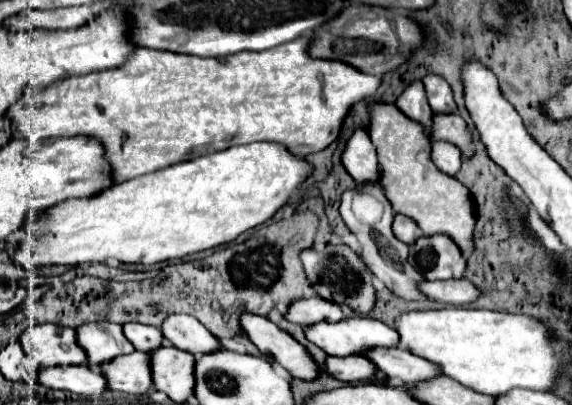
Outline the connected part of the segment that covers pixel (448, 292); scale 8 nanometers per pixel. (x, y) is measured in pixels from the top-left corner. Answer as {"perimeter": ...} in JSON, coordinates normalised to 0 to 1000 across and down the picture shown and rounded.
{"perimeter":[[[792,689],[792,694],[743,694],[736,699],[736,719],[767,748],[785,753],[816,753],[841,733],[841,719],[820,689]]]}

